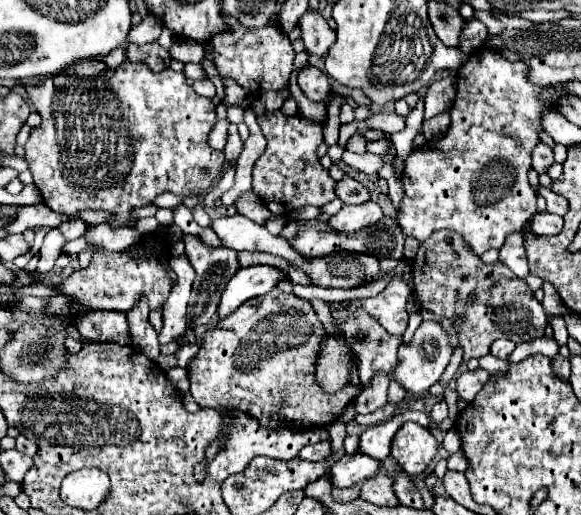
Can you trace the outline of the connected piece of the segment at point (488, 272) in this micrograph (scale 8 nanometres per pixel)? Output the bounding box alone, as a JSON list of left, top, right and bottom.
[413,230,547,362]

